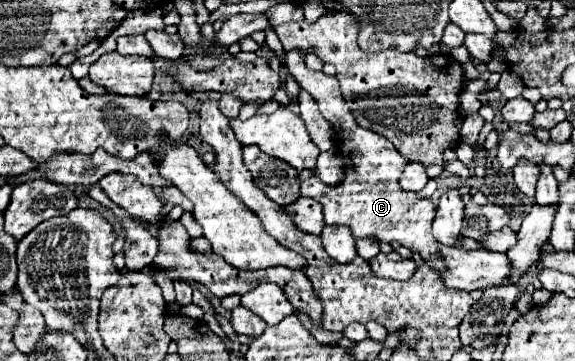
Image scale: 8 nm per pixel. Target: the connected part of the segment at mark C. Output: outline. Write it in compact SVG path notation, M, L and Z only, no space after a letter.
M291 49L285 53L285 63L295 81L311 93L317 101L321 115L331 121L337 133L337 147L345 163L345 177L337 185L325 185L317 175L301 183L301 195L311 197L323 205L323 215L327 225L347 225L353 231L355 239L377 239L377 241L397 241L399 245L417 251L425 265L429 265L437 275L445 273L445 263L439 253L441 243L433 237L433 201L421 199L415 191L403 191L399 185L401 169L407 167L409 159L405 159L389 139L363 129L357 125L353 113L349 111L345 99L339 91L339 81L335 77L327 77L321 71L307 69L303 61L301 49Z

